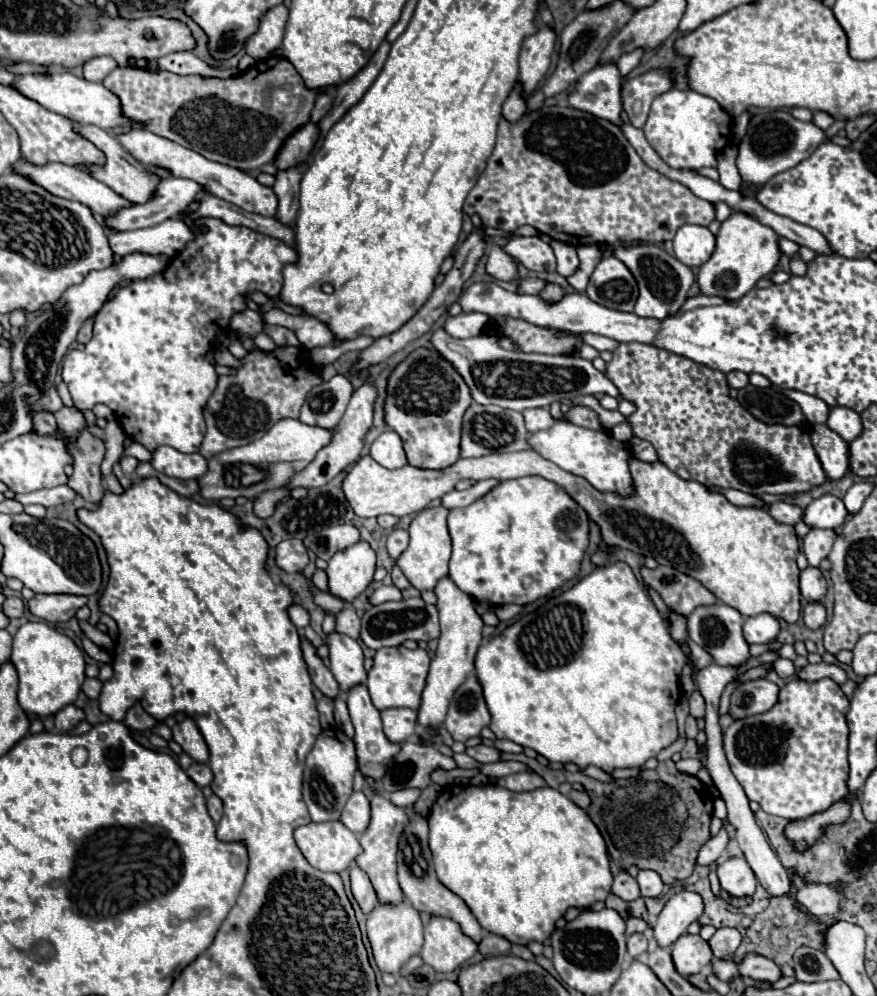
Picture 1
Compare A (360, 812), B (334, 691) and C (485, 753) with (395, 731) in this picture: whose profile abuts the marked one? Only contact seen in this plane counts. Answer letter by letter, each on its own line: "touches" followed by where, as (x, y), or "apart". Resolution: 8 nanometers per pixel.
A: apart
B: apart
C: apart

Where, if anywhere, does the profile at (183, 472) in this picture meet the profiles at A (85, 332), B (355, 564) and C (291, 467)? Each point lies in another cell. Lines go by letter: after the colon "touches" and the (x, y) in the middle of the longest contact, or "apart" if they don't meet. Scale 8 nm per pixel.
A: apart
B: apart
C: touches (206, 472)

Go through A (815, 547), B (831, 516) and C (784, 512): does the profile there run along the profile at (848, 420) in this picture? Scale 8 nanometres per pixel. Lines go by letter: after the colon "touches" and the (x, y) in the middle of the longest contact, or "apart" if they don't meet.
A: apart
B: apart
C: apart

